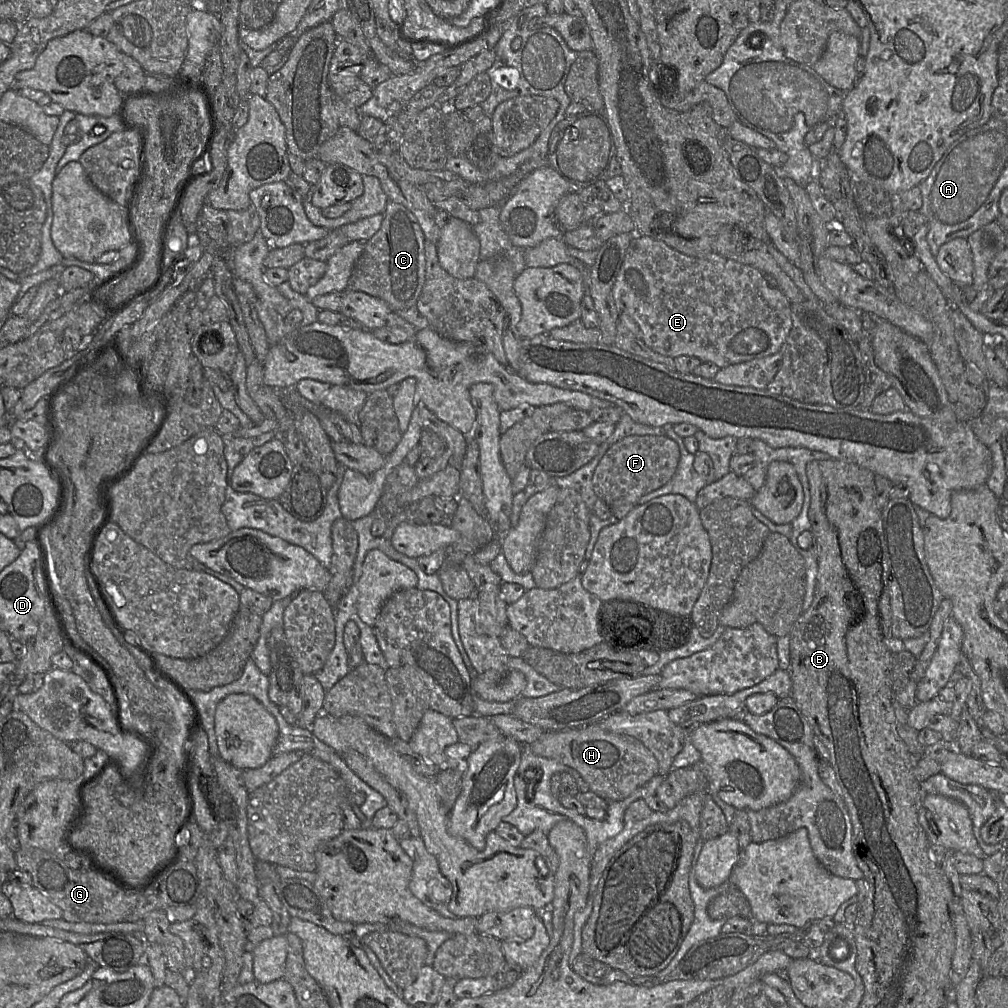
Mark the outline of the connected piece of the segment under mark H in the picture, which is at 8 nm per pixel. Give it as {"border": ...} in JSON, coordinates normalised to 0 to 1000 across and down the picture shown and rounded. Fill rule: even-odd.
{"border":[[[589,718],[577,722],[541,725],[533,734],[519,740],[523,740],[533,750],[552,754],[570,763],[582,777],[584,785],[603,796],[619,794],[653,767],[652,753],[637,736],[626,730],[606,727]]]}

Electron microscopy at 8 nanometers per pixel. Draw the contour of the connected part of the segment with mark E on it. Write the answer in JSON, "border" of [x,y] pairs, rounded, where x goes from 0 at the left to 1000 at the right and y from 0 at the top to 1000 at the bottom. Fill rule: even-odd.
{"border":[[[630,231],[608,283],[607,293],[614,308],[614,313],[616,310],[622,310],[629,316],[633,322],[633,333],[648,348],[667,355],[675,352],[689,353],[695,359],[706,359],[713,365],[771,350],[774,348],[786,323],[785,301],[772,285],[763,284],[753,267],[722,257],[710,250],[697,255],[683,254],[663,244],[658,239],[653,239],[640,233],[631,233]]]}

